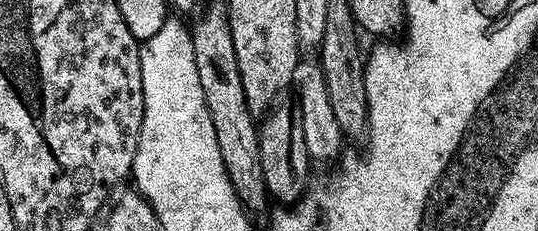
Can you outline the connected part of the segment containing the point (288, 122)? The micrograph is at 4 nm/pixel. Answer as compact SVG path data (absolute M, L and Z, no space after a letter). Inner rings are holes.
M277 104L264 115L259 126L259 156L263 160L263 180L270 199L277 204L296 204L305 195L311 185L309 166L311 159L307 144L303 141L303 120L296 105Z

